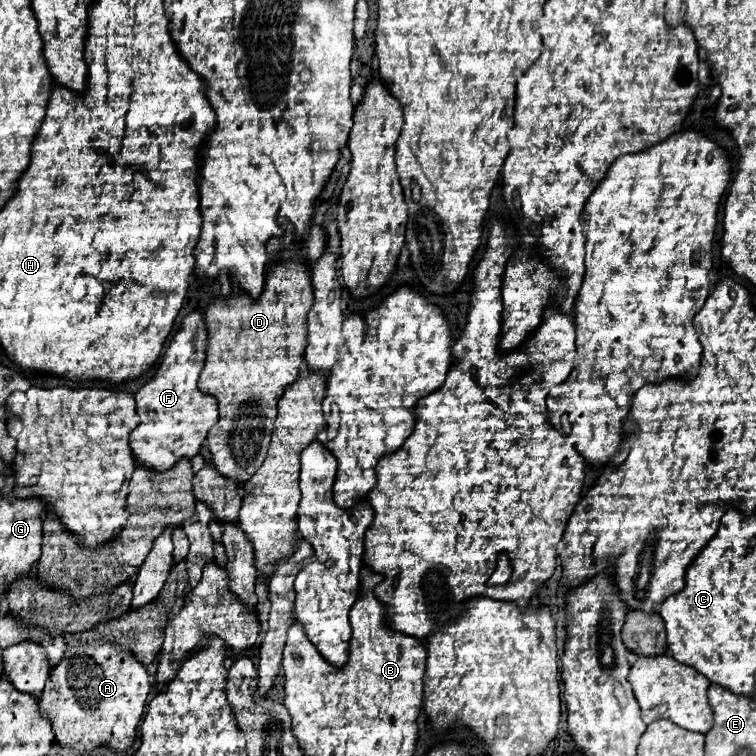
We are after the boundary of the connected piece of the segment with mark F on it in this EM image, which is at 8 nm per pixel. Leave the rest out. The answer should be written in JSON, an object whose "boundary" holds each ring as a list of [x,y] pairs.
{"boundary":[[[201,310],[189,312],[175,336],[171,338],[155,374],[135,394],[137,414],[141,424],[131,432],[131,448],[135,460],[153,470],[171,468],[179,458],[193,458],[207,432],[217,422],[217,404],[213,396],[197,390],[197,378],[205,364],[207,350],[207,328]]]}

